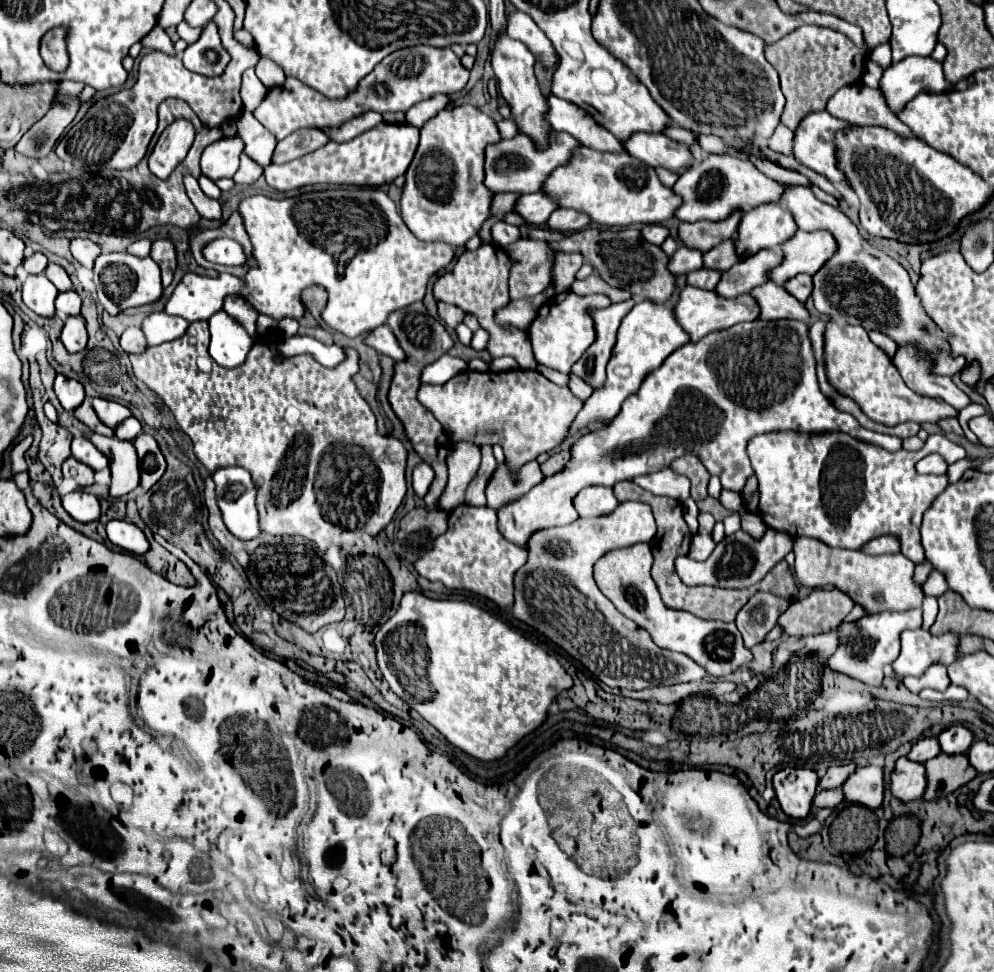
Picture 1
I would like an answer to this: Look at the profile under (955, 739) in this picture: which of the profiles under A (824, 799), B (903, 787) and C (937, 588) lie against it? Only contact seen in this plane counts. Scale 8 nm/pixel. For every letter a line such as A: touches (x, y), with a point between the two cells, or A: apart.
A: apart
B: apart
C: apart

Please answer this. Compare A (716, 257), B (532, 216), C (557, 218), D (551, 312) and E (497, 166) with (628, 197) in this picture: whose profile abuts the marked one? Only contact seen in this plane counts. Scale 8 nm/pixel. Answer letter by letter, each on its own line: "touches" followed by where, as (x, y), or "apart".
A: apart
B: touches (551, 196)
C: touches (578, 210)
D: apart
E: touches (560, 165)

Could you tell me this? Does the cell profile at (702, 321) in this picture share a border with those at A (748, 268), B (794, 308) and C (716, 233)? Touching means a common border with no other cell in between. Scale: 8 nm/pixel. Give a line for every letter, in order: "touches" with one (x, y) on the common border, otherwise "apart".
A: touches (730, 297)
B: touches (756, 303)
C: apart

